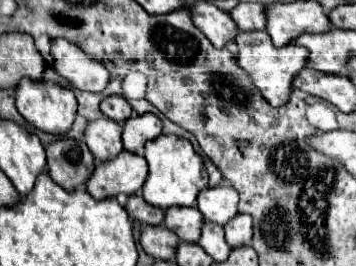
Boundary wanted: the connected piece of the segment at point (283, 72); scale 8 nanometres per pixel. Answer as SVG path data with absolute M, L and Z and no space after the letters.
M241 31L235 39L237 47L239 47L239 55L237 55L237 63L249 73L249 77L253 79L253 83L261 89L263 97L267 97L267 101L273 107L281 107L289 101L291 89L293 89L293 79L297 77L297 73L301 69L307 67L307 57L309 51L305 47L299 45L287 45L285 49L277 49L271 43L271 37L267 31L253 31L253 33L245 33Z

